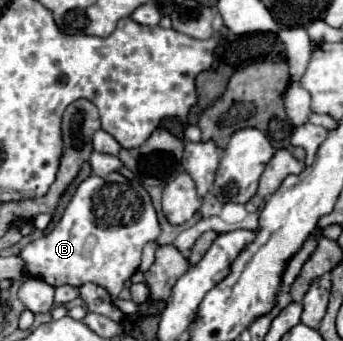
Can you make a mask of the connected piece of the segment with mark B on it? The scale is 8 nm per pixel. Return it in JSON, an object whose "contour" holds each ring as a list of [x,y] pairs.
{"contour":[[[112,172],[106,178],[86,178],[78,186],[54,230],[32,240],[18,252],[18,256],[22,258],[28,276],[40,278],[50,286],[100,284],[108,288],[116,306],[124,314],[134,314],[138,306],[134,302],[118,300],[118,294],[124,288],[124,282],[138,270],[144,244],[156,240],[158,234],[160,226],[150,194],[138,182],[124,178],[120,172]]]}

